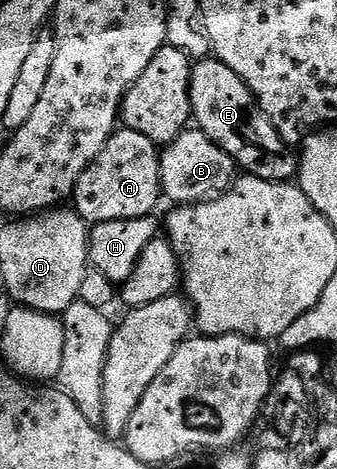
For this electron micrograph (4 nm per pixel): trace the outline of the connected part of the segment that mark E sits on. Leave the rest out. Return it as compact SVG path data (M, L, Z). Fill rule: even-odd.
M207 57L193 65L190 76L190 104L195 125L206 137L214 140L218 148L225 150L245 175L261 178L267 182L292 182L298 174L297 155L287 142L280 139L280 133L274 128L272 121L257 107L256 99L246 88L244 81L233 70L217 62L215 57Z

